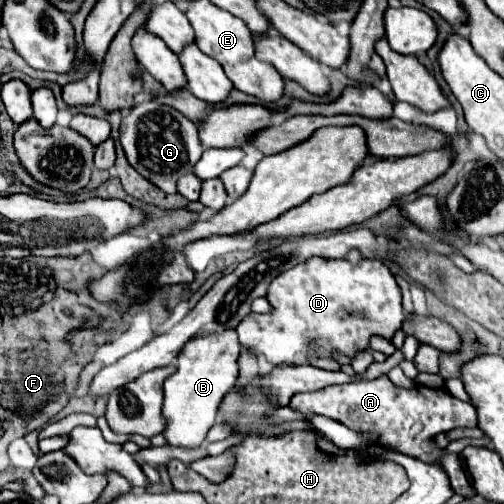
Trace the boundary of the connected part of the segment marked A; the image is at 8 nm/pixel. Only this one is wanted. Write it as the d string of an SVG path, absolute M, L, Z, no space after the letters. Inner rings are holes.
M379 376L377 380L369 382L349 382L341 386L329 386L317 392L297 394L293 396L289 406L305 416L327 416L331 420L343 422L347 428L355 432L373 434L377 436L377 442L381 446L389 446L425 464L439 464L441 468L445 468L455 494L463 498L471 498L475 494L475 488L471 486L467 472L461 464L461 456L443 452L433 442L439 432L449 432L459 426L477 424L477 412L473 412L473 406L447 394L445 390L433 390L427 386L415 386L407 390L391 384L387 376Z

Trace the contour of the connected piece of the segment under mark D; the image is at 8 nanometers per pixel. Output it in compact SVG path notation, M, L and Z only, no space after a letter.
M311 258L273 278L265 298L271 304L271 312L245 316L237 326L237 334L247 352L265 356L273 366L307 364L311 346L315 348L317 358L335 358L335 354L353 358L357 352L365 352L369 348L369 340L373 336L381 336L391 342L395 332L401 330L401 324L407 320L401 304L401 288L395 284L391 270L381 260L359 260L357 264L351 264L349 260Z

